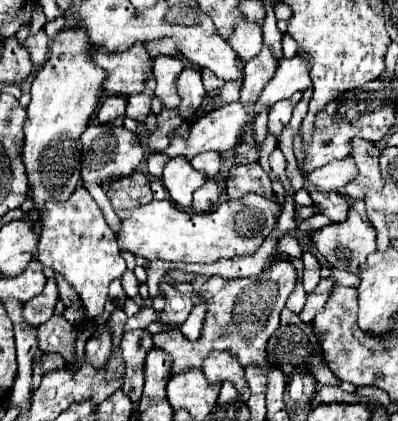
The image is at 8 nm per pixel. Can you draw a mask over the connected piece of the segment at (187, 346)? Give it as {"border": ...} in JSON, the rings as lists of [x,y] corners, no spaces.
{"border":[[[278,259],[278,263],[268,271],[256,277],[240,277],[240,279],[222,279],[210,277],[200,291],[204,291],[204,301],[208,303],[206,321],[202,327],[202,335],[198,341],[188,341],[180,331],[156,333],[154,349],[162,349],[172,355],[172,375],[184,373],[188,369],[202,369],[204,359],[212,351],[228,351],[234,355],[242,367],[258,367],[266,365],[266,343],[270,335],[278,329],[280,311],[286,305],[288,295],[296,285],[296,269],[288,259]]]}

